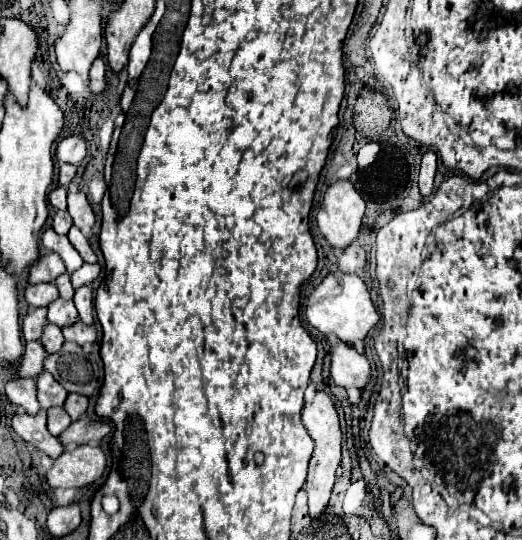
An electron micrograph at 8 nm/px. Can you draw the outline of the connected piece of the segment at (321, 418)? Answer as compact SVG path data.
M318 392L314 396L314 400L310 404L304 406L302 410L302 422L310 434L310 438L314 440L314 454L310 460L310 468L308 468L308 478L306 478L306 492L308 492L308 514L310 518L318 520L330 500L330 492L336 480L336 468L340 464L340 442L342 442L342 432L340 432L340 420L338 420L338 412L334 408L334 402L328 394Z

